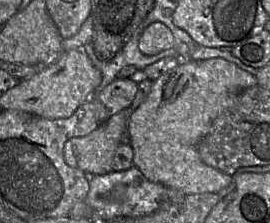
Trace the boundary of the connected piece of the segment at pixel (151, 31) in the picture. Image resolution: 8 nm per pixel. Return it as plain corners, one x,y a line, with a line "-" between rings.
162,22
148,25
139,37
139,50
145,55
155,55
163,50
173,48
177,53
190,56
197,45
184,42
177,43
170,29

